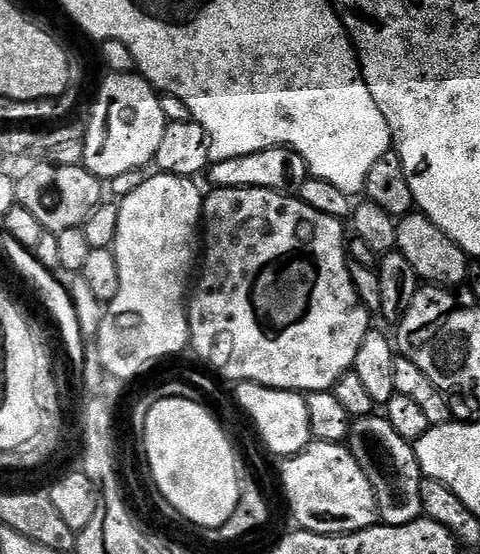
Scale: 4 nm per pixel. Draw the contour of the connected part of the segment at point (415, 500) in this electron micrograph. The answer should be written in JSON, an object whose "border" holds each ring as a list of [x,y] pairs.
{"border":[[[375,412],[355,418],[350,423],[348,449],[352,456],[364,468],[364,476],[368,476],[368,484],[372,484],[372,492],[376,496],[379,519],[385,525],[399,526],[423,517],[420,504],[420,484],[424,477],[413,445],[404,440],[392,428],[392,424],[381,413]]]}

